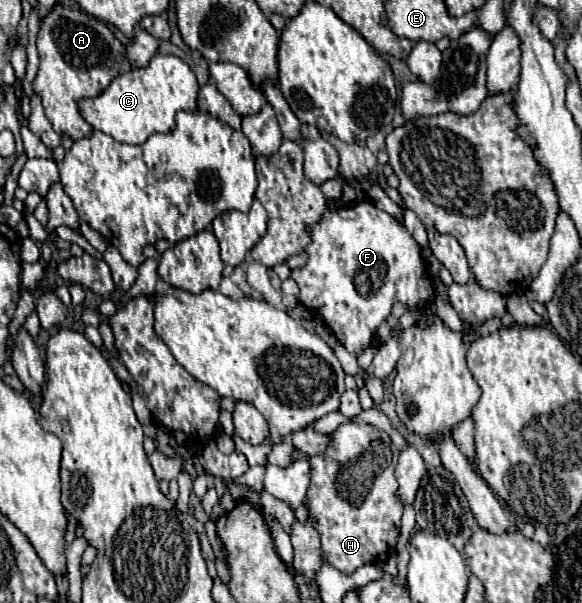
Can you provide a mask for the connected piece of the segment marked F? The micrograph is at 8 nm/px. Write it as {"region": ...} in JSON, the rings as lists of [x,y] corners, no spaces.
{"region":[[[359,201],[339,209],[325,209],[321,221],[317,221],[317,225],[309,225],[309,239],[309,245],[303,249],[309,255],[307,263],[299,269],[291,269],[291,277],[301,291],[299,299],[311,313],[315,311],[313,315],[327,323],[339,343],[353,355],[371,345],[377,327],[389,317],[395,301],[403,301],[407,307],[413,307],[423,305],[433,295],[431,281],[423,271],[421,247],[407,233],[403,223],[395,221],[385,211],[379,211],[369,201]]]}

